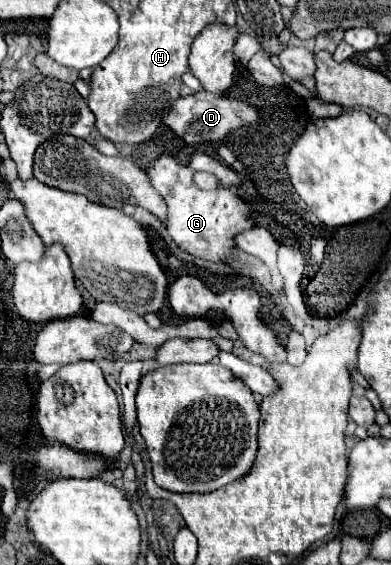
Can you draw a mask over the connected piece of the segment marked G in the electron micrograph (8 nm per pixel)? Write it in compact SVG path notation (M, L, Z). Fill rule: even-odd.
M194 152L192 162L186 166L178 164L172 156L162 154L148 170L148 176L150 176L150 182L154 184L154 188L160 194L164 194L164 200L168 204L168 216L170 216L168 232L170 232L172 240L178 244L180 250L184 250L192 256L200 256L202 260L208 260L208 262L226 260L228 256L232 256L232 248L236 244L234 242L236 234L250 230L254 226L250 208L243 199L234 196L230 190L230 186L238 186L236 172L226 168L224 164L216 162L214 158L210 158L204 152ZM200 170L212 172L214 176L218 176L222 186L216 190L208 190L208 192L196 188L194 174Z

